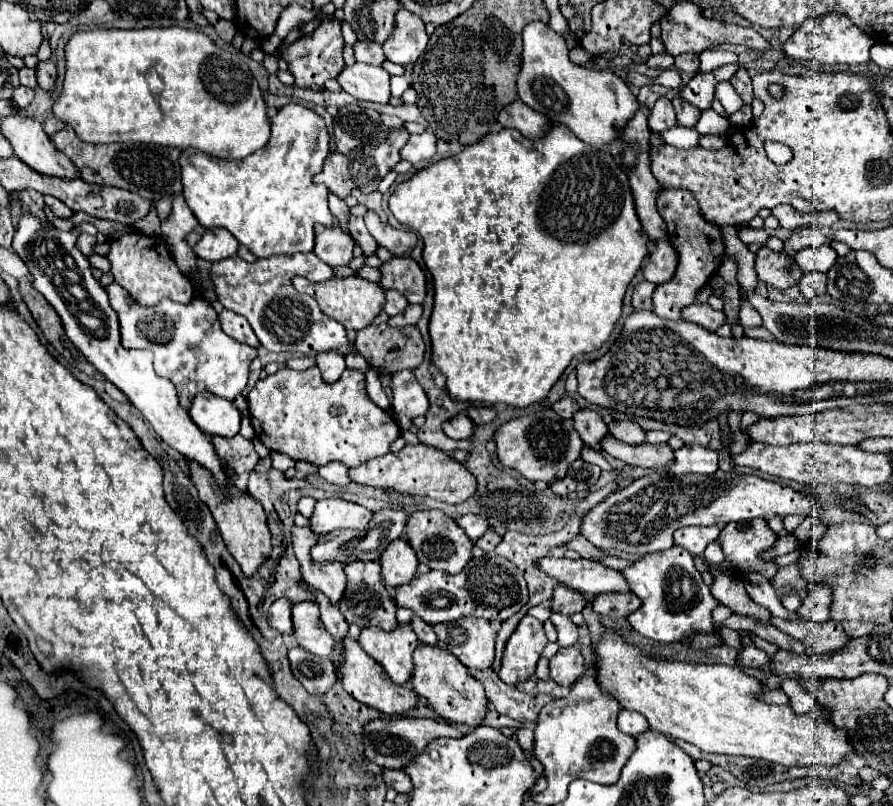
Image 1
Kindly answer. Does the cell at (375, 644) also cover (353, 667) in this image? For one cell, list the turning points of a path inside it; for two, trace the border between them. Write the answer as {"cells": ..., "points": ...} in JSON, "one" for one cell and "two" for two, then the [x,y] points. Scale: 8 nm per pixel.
{"cells":"two","points":[[357,639],[365,653],[368,653],[378,664],[384,667],[393,683],[408,685]]}

